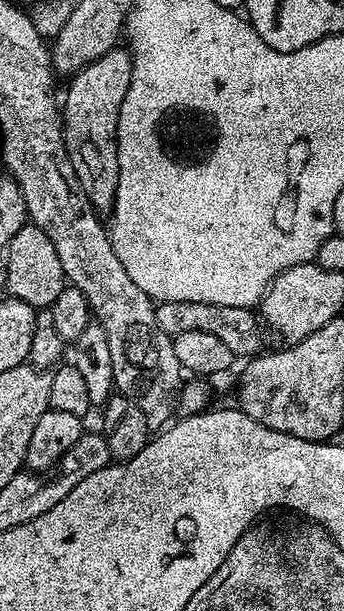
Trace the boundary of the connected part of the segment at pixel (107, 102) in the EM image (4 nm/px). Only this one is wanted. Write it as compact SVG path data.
M125 48L109 49L100 59L89 61L80 72L69 78L70 86L66 89L66 102L60 105L62 114L62 138L68 151L68 159L72 159L72 167L76 167L76 179L80 179L80 187L84 195L92 203L99 214L106 215L113 210L116 199L116 187L120 183L120 163L118 162L118 120L120 107L124 103L124 95L128 91L128 83L132 81L132 59Z

